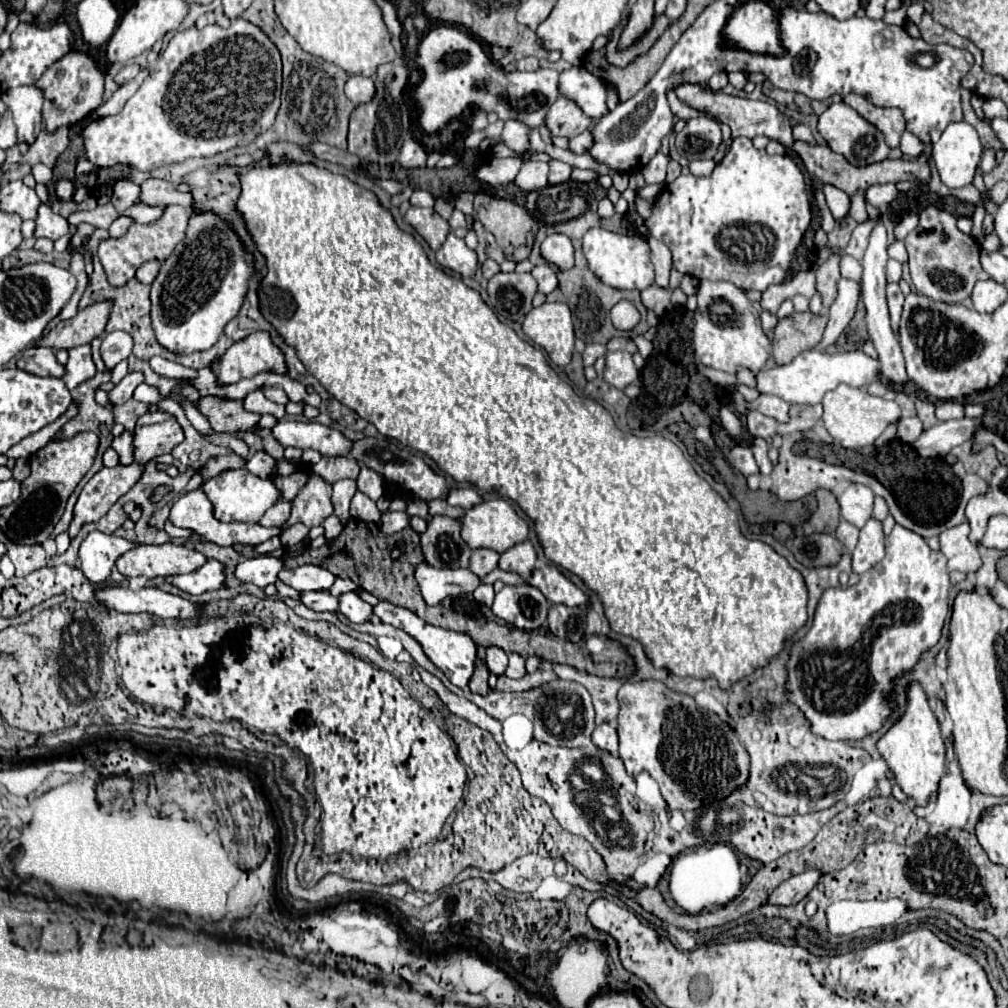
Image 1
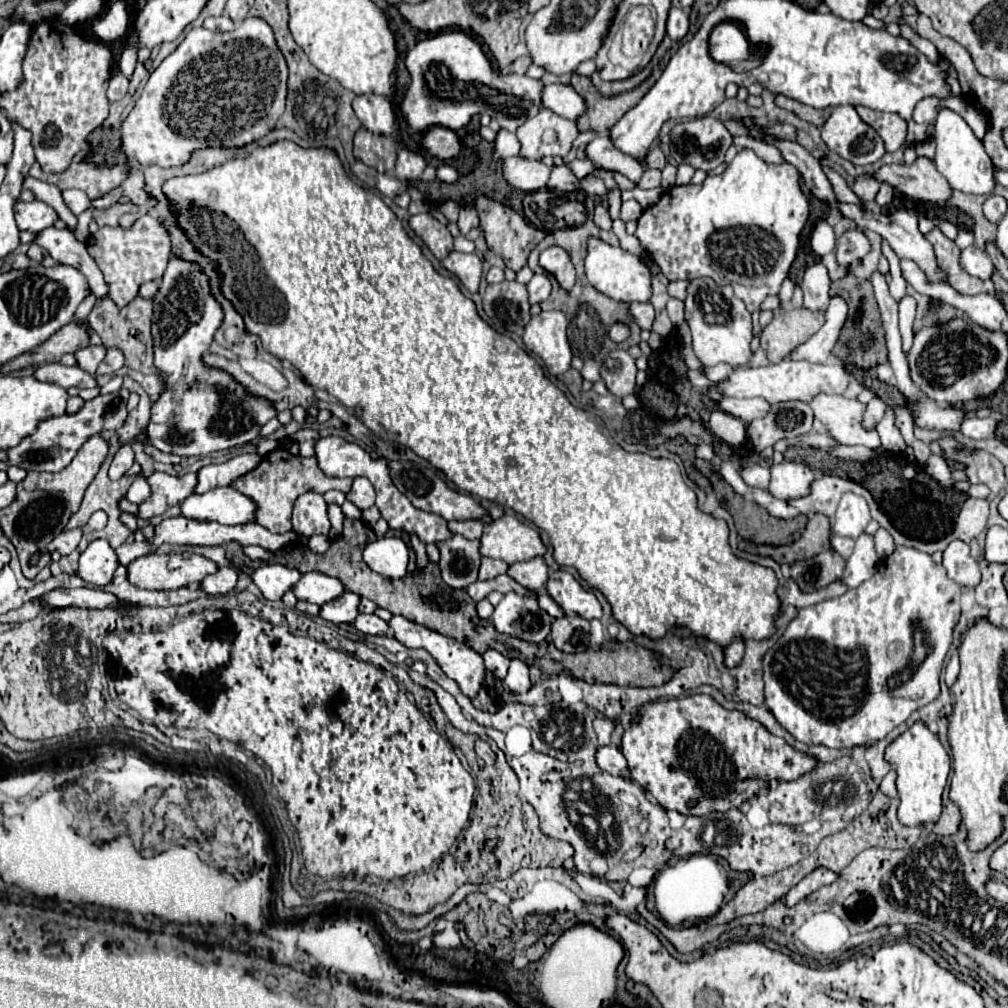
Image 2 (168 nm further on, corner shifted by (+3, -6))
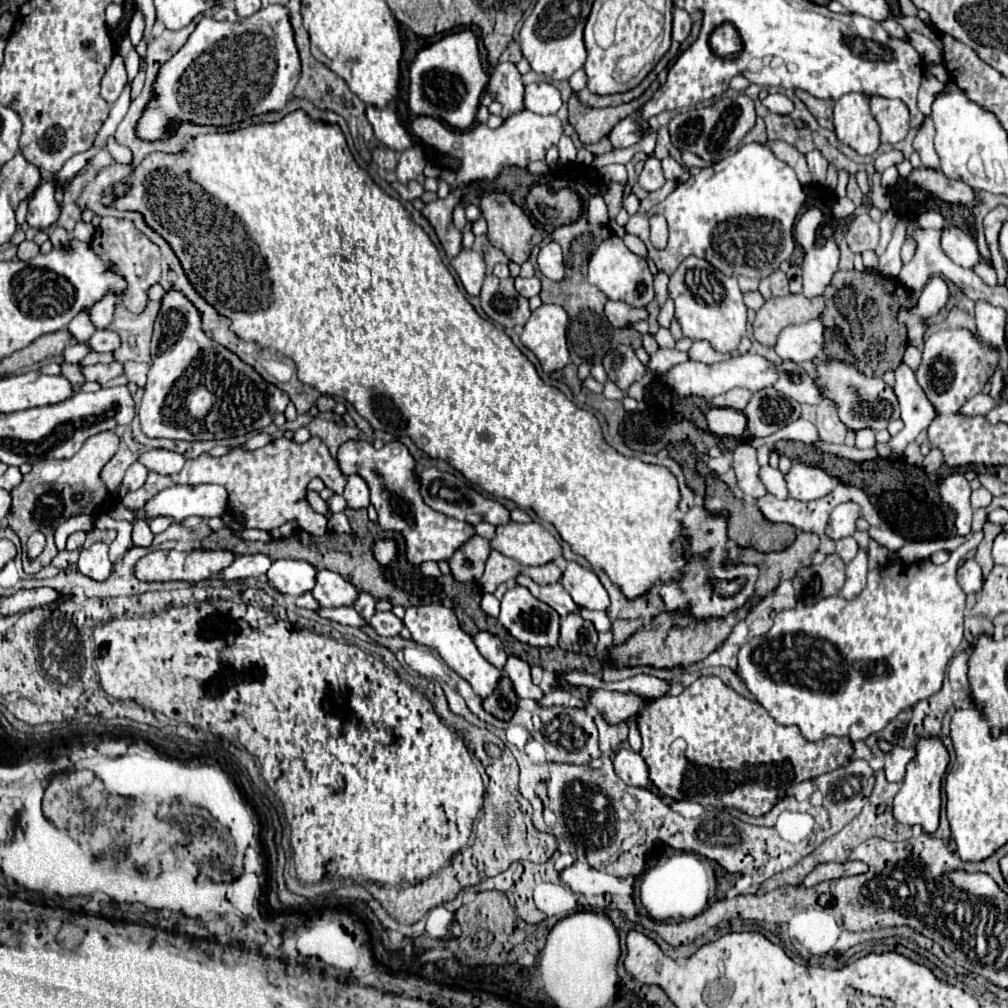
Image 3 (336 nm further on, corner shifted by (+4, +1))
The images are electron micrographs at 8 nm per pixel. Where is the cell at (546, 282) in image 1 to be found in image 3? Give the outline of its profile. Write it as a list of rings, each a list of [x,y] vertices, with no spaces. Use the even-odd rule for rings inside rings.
[[[537,276],[533,278],[515,278],[515,288],[521,296],[525,298],[531,298],[531,296],[537,296],[541,292],[541,280]]]

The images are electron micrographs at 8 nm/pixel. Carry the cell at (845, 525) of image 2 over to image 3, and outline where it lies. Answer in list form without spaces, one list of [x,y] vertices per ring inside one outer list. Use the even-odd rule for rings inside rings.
[[[855,502],[839,504],[831,512],[831,518],[829,518],[829,524],[827,524],[827,536],[831,536],[833,540],[853,536],[853,532],[857,530],[855,522],[857,522],[859,514],[861,514],[859,504],[855,504]]]

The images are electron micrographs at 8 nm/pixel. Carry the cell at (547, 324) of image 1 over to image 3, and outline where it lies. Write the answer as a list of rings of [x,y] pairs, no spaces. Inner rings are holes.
[[[541,304],[535,312],[531,312],[531,318],[527,320],[527,324],[523,328],[521,342],[531,352],[535,352],[535,356],[541,362],[543,372],[547,372],[547,374],[555,372],[555,370],[561,370],[569,362],[569,350],[567,350],[565,332],[567,332],[567,312],[557,304]]]

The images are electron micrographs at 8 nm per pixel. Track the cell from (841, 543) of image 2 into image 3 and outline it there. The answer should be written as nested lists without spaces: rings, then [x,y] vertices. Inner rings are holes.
[[[851,536],[837,540],[837,554],[841,556],[845,562],[849,562],[849,560],[857,554],[858,550],[859,546]]]

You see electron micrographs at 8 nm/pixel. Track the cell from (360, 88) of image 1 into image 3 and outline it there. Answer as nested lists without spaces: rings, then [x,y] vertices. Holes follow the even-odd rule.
[[[367,106],[365,114],[367,114],[367,120],[371,122],[371,126],[375,130],[377,140],[381,144],[385,144],[387,148],[391,148],[395,152],[401,152],[401,150],[413,146],[413,140],[407,134],[407,130],[399,124],[399,120],[395,116],[395,110],[391,110],[389,106],[387,108]]]

